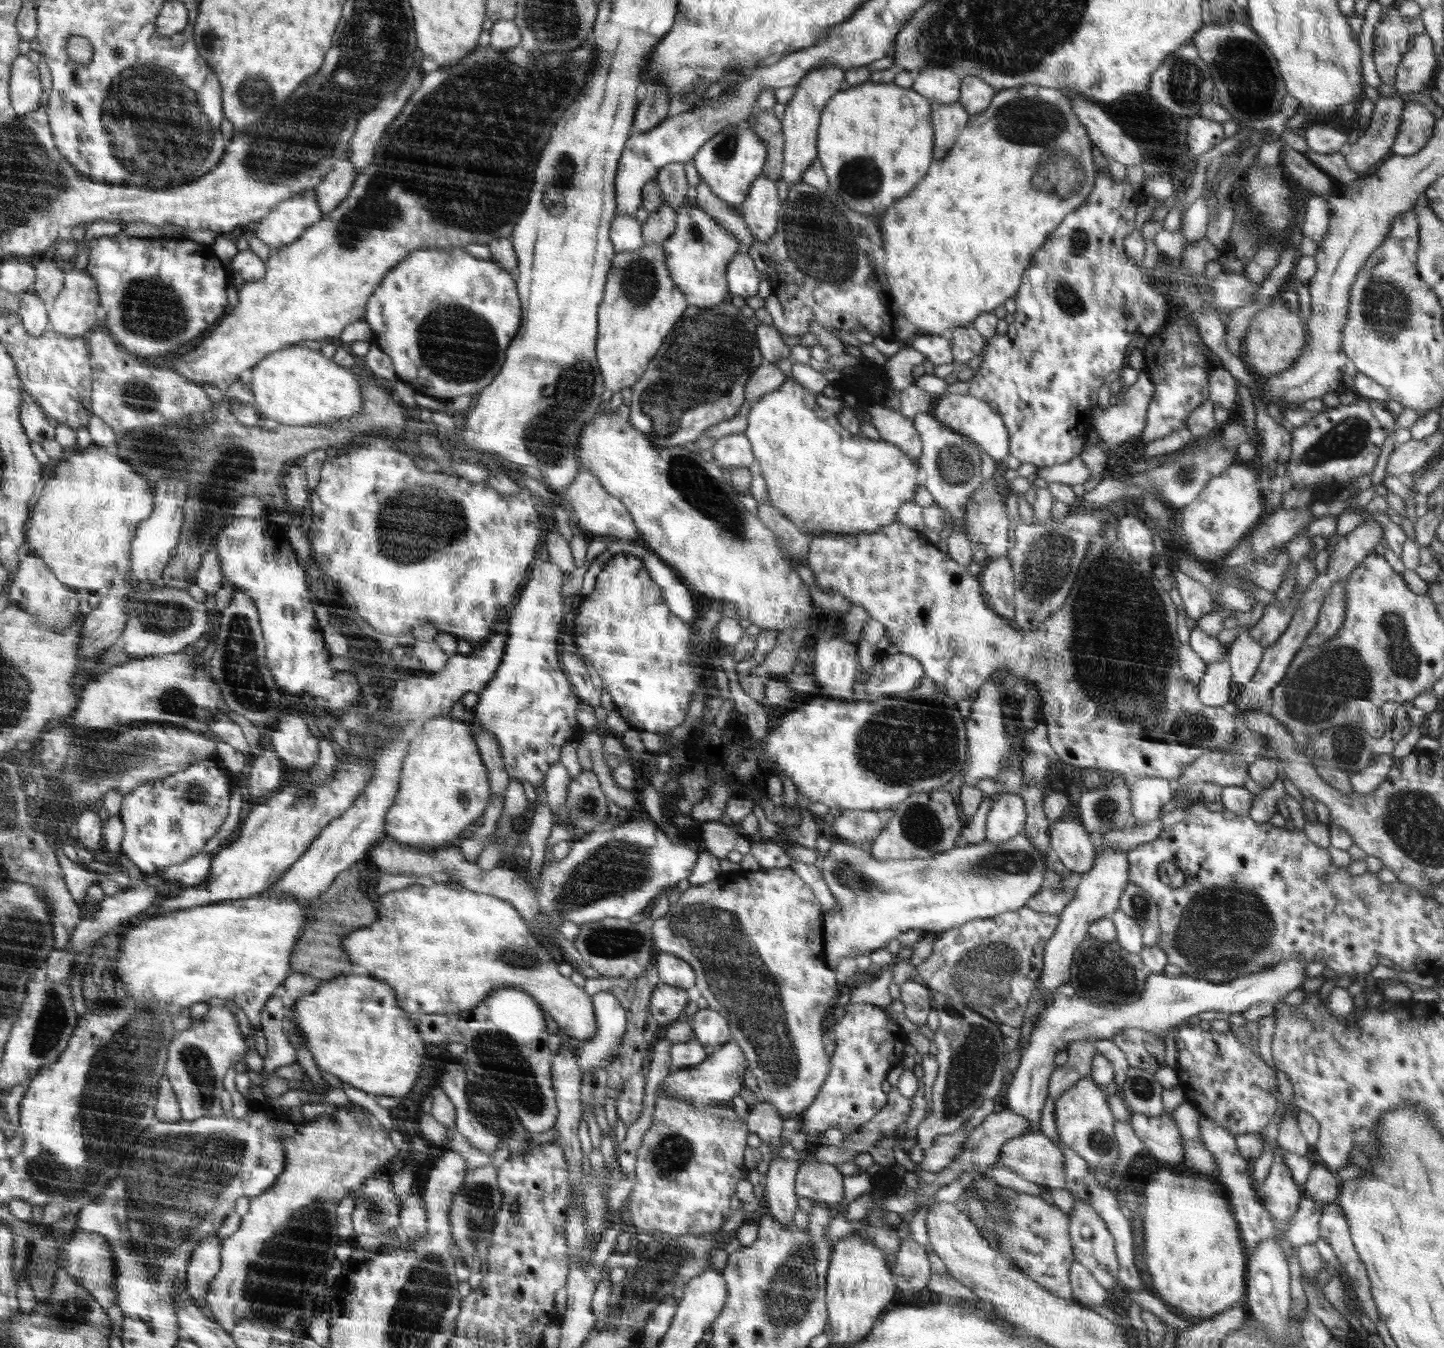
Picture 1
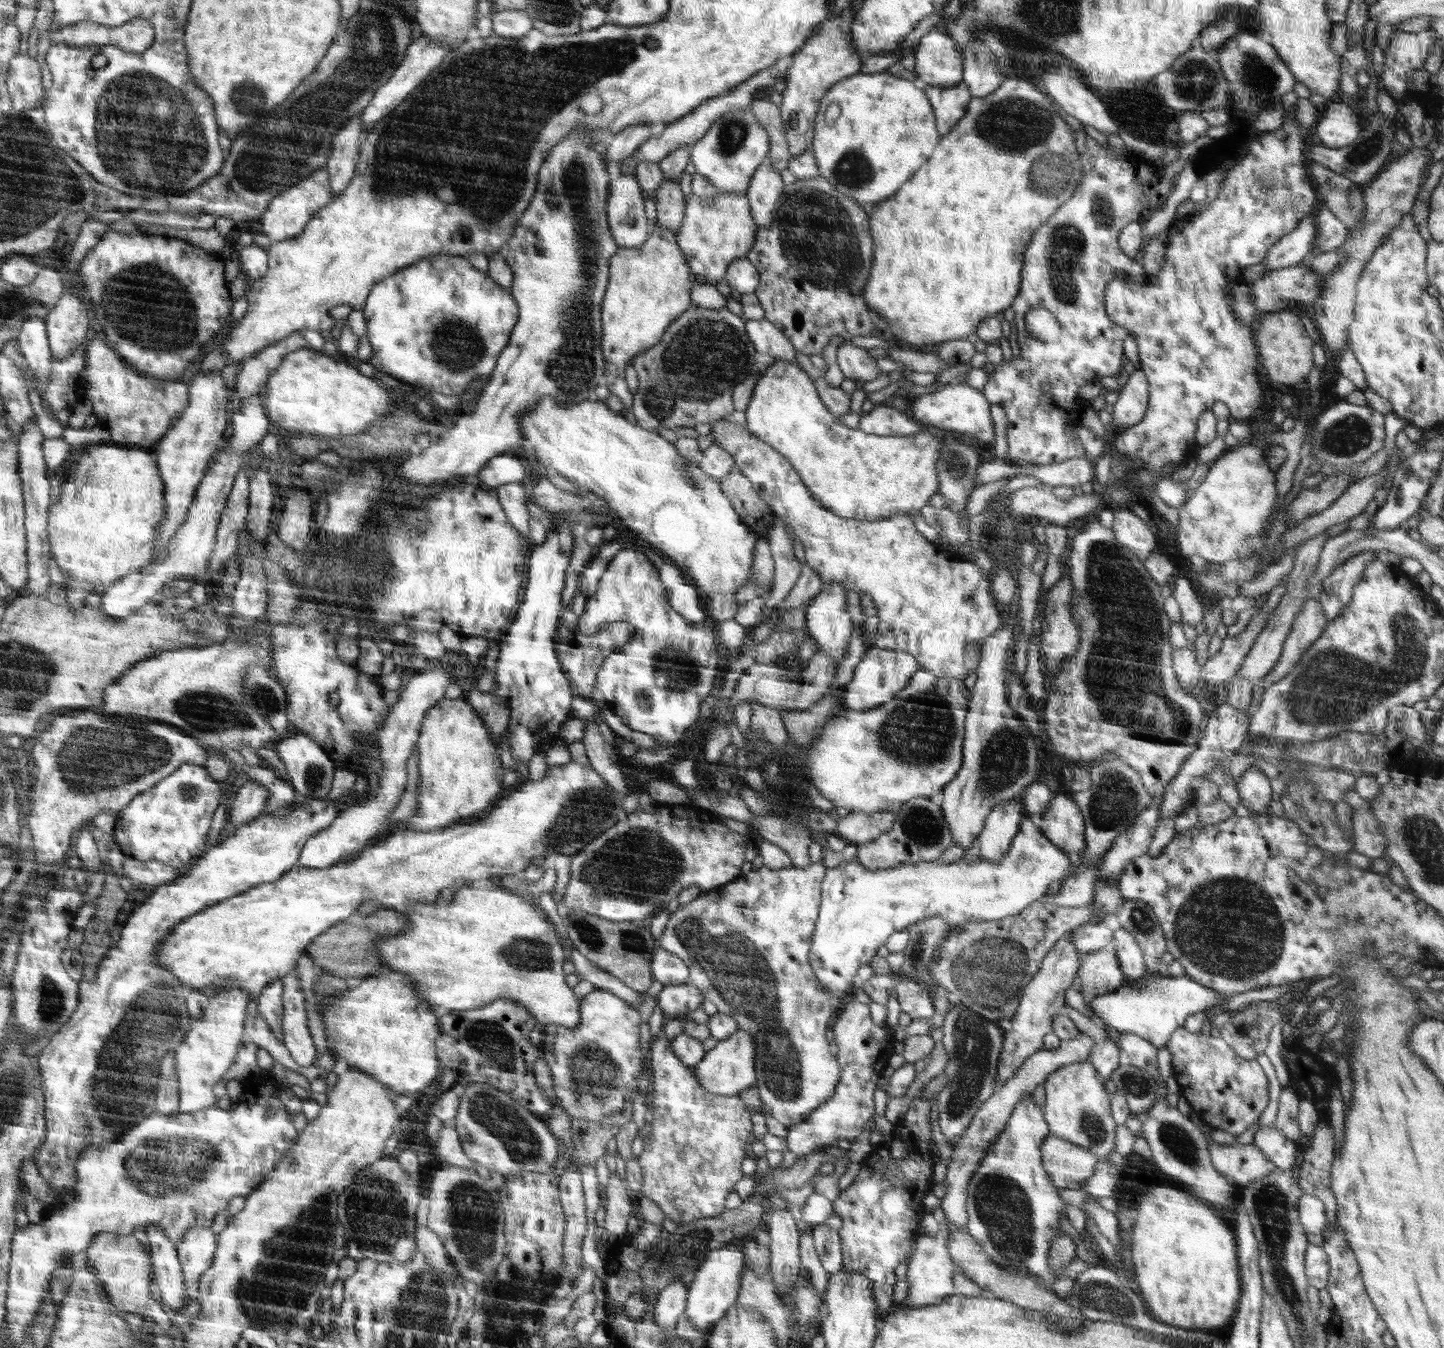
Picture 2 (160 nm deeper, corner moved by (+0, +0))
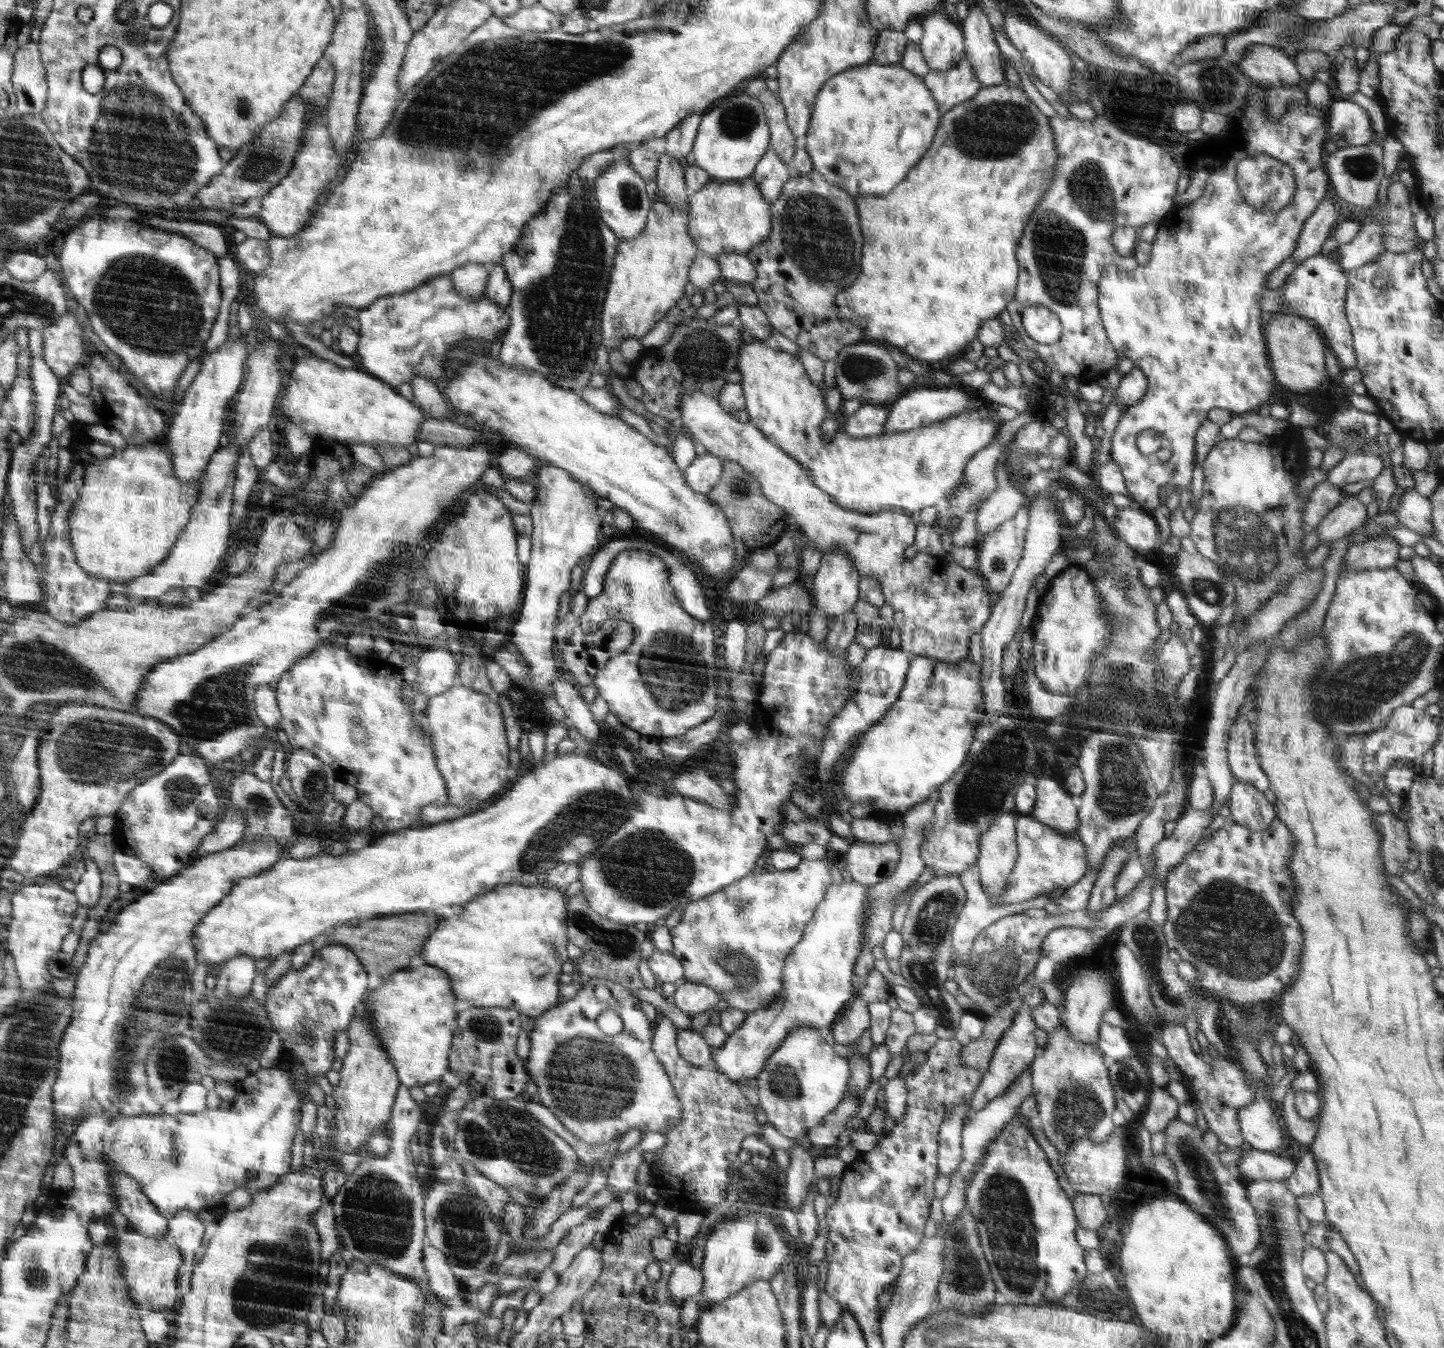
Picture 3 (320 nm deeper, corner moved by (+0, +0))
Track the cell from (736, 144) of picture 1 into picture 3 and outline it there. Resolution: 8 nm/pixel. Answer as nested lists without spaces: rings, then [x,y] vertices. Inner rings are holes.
[[[747,92],[740,96],[724,97],[718,106],[701,115],[701,123],[693,142],[694,162],[705,170],[712,180],[739,181],[751,178],[760,158],[770,150],[770,124],[760,99]]]

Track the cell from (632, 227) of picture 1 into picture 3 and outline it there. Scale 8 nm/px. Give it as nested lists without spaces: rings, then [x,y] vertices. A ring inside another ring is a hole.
[[[616,161],[608,166],[594,182],[599,215],[604,224],[615,232],[619,241],[635,239],[647,226],[647,214],[651,210],[651,200],[645,189],[645,180],[628,162]]]

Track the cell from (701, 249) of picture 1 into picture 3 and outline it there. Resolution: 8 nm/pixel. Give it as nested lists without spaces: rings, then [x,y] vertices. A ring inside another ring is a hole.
[[[753,178],[739,181],[711,180],[689,196],[689,235],[701,253],[717,258],[723,252],[746,254],[771,234],[771,205]]]

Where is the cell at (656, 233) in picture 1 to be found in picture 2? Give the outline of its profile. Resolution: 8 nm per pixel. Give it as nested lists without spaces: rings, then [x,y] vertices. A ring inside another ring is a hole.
[[[664,179],[655,192],[657,226],[670,229],[673,233],[681,227],[685,217],[686,196],[680,189],[680,182]]]

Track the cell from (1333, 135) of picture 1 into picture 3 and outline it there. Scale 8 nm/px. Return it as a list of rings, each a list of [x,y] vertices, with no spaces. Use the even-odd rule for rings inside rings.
[[[1336,97],[1327,111],[1327,140],[1337,148],[1362,146],[1374,136],[1366,109],[1348,98]]]

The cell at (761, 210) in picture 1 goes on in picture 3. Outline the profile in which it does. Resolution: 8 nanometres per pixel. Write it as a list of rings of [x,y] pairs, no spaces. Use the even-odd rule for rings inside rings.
[[[770,149],[760,158],[751,178],[757,182],[761,193],[770,205],[780,196],[783,186],[791,177],[788,174],[788,164],[774,149]]]

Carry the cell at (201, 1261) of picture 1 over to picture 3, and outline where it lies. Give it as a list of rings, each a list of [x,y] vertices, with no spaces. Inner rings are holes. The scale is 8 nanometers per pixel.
[[[191,1210],[178,1211],[172,1218],[167,1219],[168,1238],[174,1242],[182,1254],[183,1264],[179,1270],[178,1284],[179,1299],[182,1300],[190,1291],[194,1268],[198,1264],[196,1254],[204,1248],[205,1224],[199,1215]]]

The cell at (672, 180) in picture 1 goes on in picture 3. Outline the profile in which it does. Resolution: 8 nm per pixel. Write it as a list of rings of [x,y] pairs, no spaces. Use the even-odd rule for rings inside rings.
[[[696,113],[690,114],[679,122],[678,126],[665,136],[667,142],[665,153],[676,160],[684,158],[693,149],[700,123],[701,115]]]

